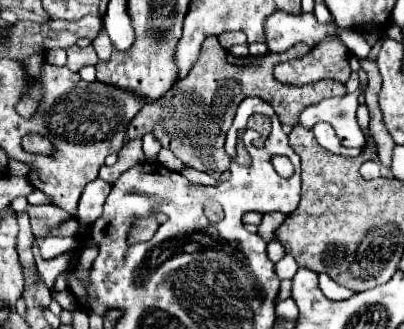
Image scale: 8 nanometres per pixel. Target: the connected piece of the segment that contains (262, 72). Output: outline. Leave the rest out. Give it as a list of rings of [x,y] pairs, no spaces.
[[[210,36],[210,40],[202,44],[200,58],[190,70],[190,74],[186,78],[180,78],[162,98],[158,98],[158,102],[148,102],[136,114],[136,118],[128,126],[128,138],[142,138],[144,134],[150,132],[160,140],[164,148],[172,150],[186,166],[208,174],[222,174],[230,166],[230,156],[224,150],[226,132],[232,126],[236,108],[244,98],[260,96],[274,108],[282,124],[294,126],[308,106],[318,104],[320,100],[330,96],[346,94],[346,86],[338,80],[314,82],[304,86],[286,86],[272,76],[276,64],[304,56],[310,48],[312,46],[296,44],[282,54],[268,52],[258,58],[252,56],[234,58],[234,54],[220,46],[216,36]]]

